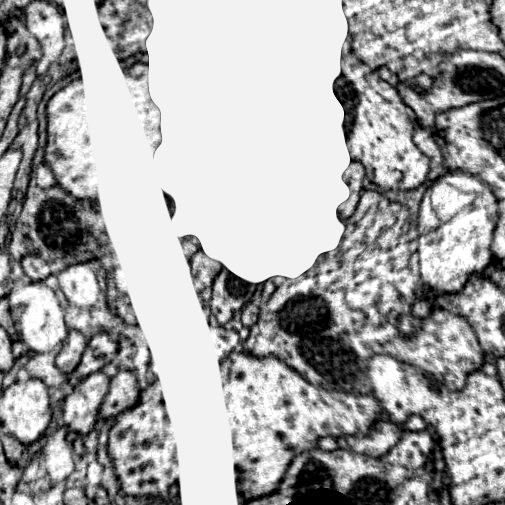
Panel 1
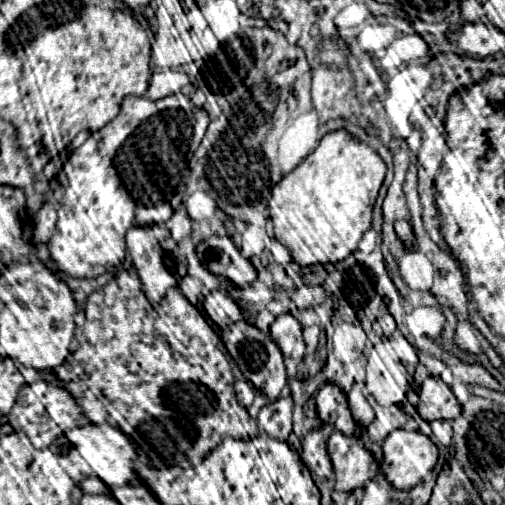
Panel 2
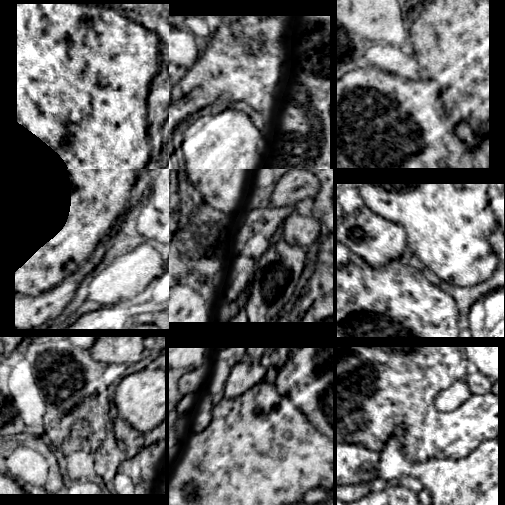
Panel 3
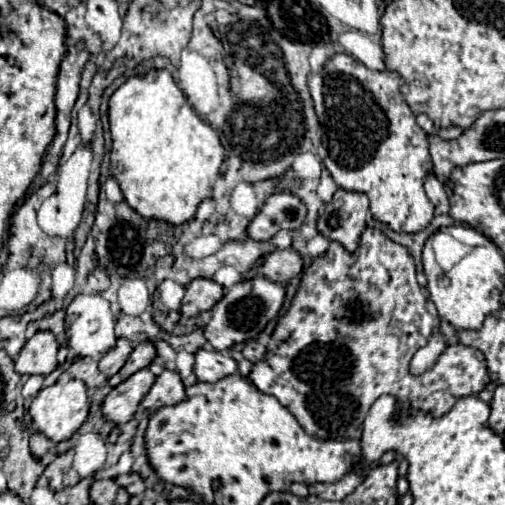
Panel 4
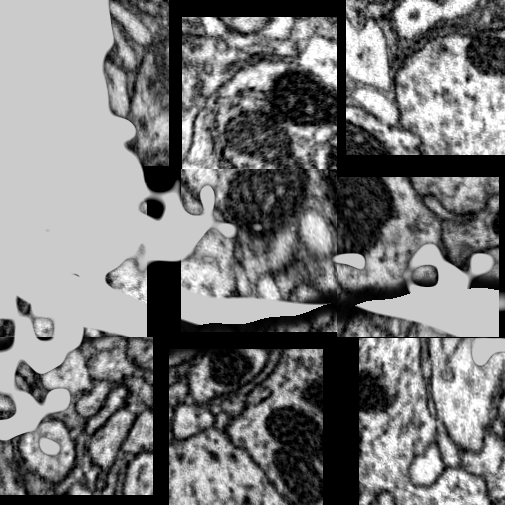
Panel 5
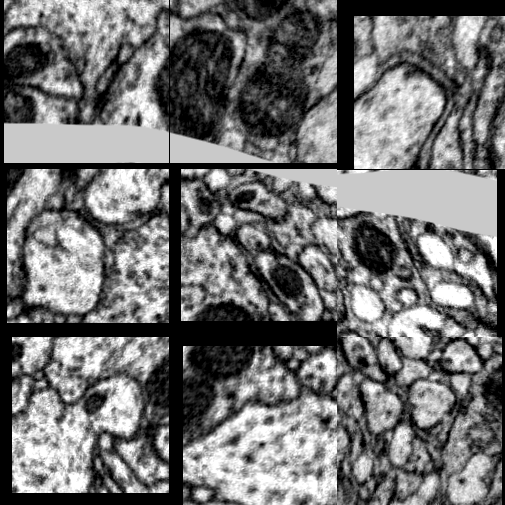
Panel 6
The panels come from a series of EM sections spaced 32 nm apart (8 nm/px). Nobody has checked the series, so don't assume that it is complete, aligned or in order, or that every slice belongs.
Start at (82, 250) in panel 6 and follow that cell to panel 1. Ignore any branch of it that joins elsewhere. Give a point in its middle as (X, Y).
(448, 254)

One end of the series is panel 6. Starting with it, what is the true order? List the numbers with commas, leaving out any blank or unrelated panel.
6, 2, 1, 4, 5, 3

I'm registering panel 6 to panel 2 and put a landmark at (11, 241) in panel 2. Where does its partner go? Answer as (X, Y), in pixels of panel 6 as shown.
(48, 191)

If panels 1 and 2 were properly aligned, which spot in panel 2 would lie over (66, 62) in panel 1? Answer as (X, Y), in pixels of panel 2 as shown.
(378, 126)

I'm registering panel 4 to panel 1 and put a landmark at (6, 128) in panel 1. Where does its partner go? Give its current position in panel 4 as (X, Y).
(70, 128)

